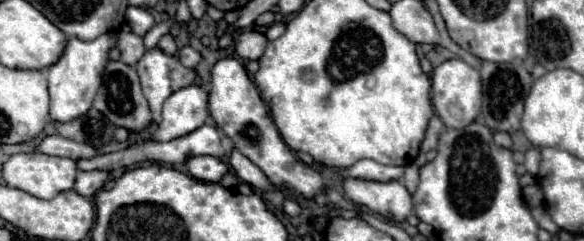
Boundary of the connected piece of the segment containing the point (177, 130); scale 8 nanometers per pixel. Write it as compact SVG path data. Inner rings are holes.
M193 84L183 90L177 90L163 104L163 122L159 124L153 140L165 142L181 138L191 130L197 130L205 124L209 116L209 94L205 88Z

